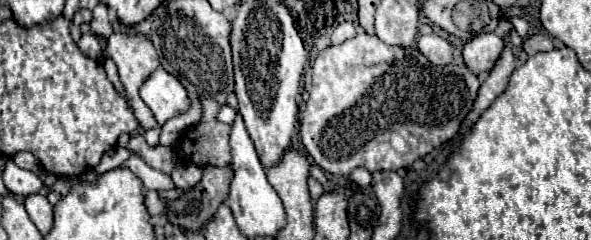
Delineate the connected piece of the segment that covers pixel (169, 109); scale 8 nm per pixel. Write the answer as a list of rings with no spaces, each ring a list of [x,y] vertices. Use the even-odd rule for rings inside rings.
[[[158,68],[156,74],[152,74],[148,82],[144,82],[144,86],[140,88],[140,96],[158,120],[158,128],[146,132],[148,146],[156,146],[162,124],[174,116],[188,112],[190,98],[186,88],[178,82],[178,78],[168,74],[164,68]]]

